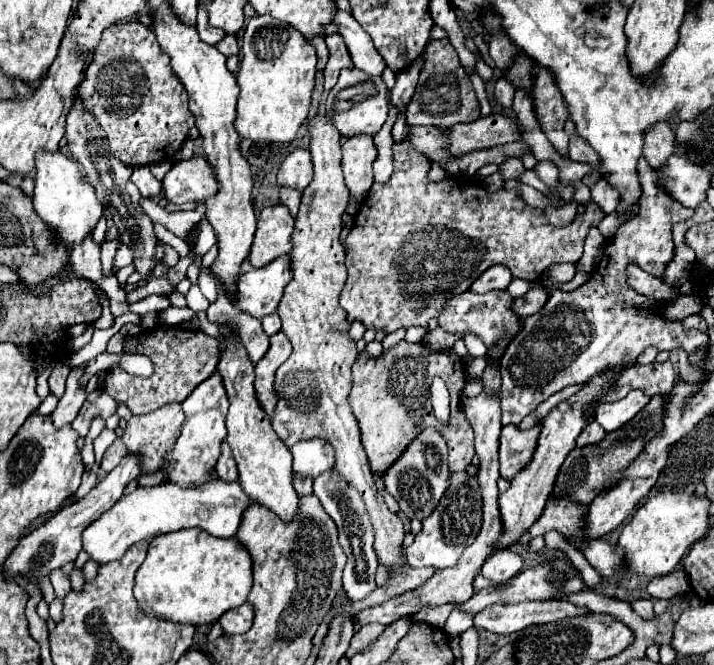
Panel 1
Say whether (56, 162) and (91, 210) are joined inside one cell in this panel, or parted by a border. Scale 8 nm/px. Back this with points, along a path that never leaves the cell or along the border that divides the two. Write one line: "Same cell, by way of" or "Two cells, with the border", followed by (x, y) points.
Same cell, by way of (66, 199)

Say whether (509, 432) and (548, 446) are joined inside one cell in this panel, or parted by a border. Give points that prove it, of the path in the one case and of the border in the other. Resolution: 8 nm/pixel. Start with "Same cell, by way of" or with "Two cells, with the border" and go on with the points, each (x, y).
Two cells, with the border (510, 482), (522, 470), (525, 470), (525, 467), (528, 467), (529, 463), (533, 460), (533, 455), (537, 450), (539, 435), (541, 435), (542, 424)

